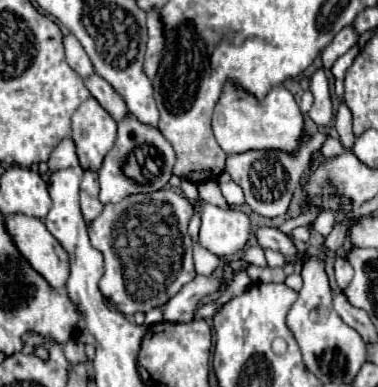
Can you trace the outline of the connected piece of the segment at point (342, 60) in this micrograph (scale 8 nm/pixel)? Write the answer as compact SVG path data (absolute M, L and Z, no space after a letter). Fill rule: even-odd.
M353 45L345 55L341 55L341 57L335 61L335 65L331 67L331 73L333 73L335 77L343 79L343 75L345 75L345 71L347 71L347 67L353 63L353 59L357 57L357 53L359 53L359 45Z

